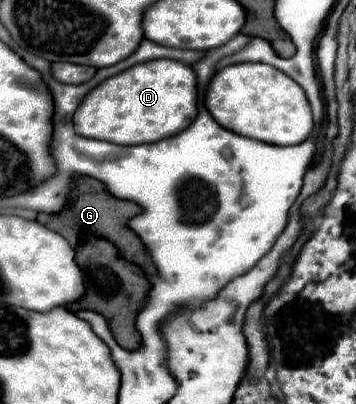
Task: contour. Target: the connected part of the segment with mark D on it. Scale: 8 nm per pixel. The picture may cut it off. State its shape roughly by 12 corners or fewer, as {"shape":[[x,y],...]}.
{"shape":[[136,64],[74,112],[84,138],[158,142],[196,118],[196,76]]}

